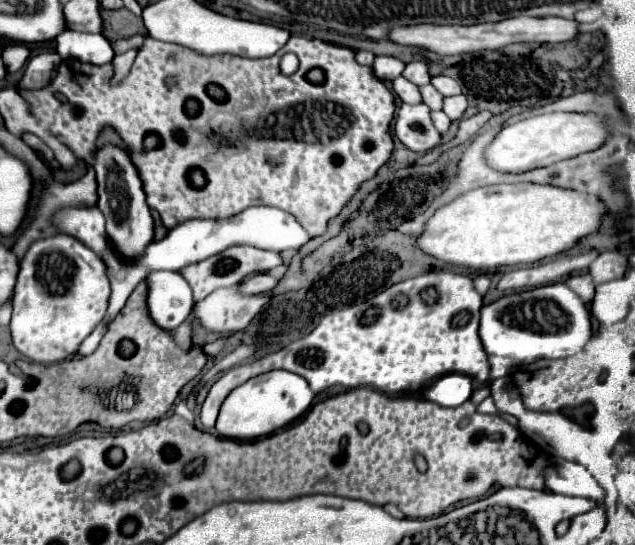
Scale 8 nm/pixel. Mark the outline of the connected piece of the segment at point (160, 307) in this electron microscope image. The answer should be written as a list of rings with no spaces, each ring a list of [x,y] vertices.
[[[152,272],[146,282],[152,320],[164,330],[178,328],[192,312],[192,288],[176,272]]]

